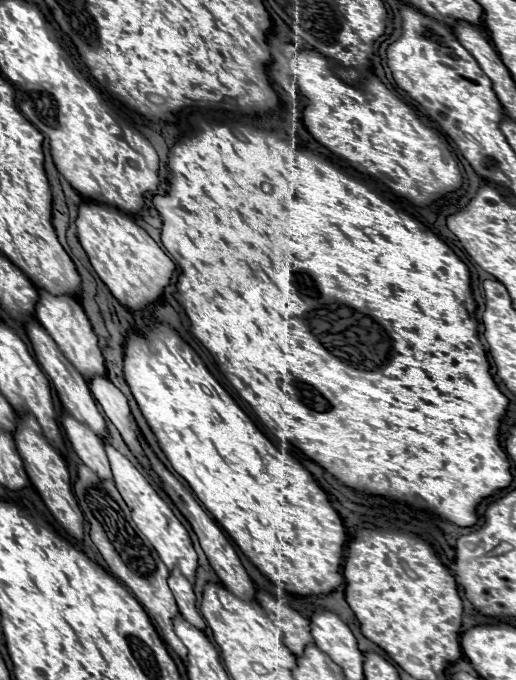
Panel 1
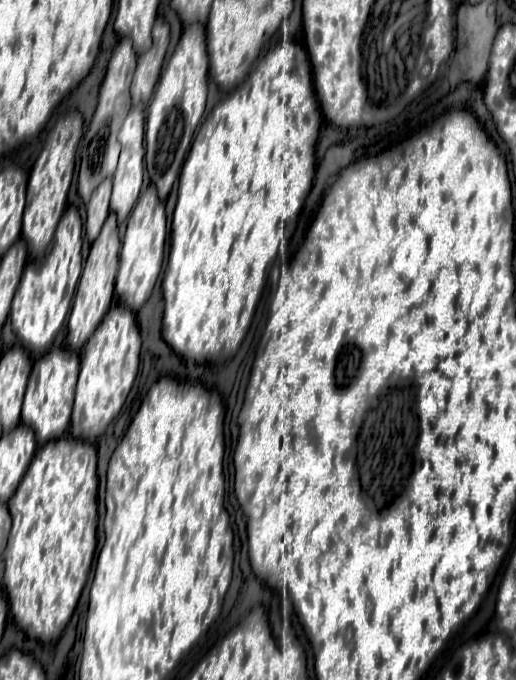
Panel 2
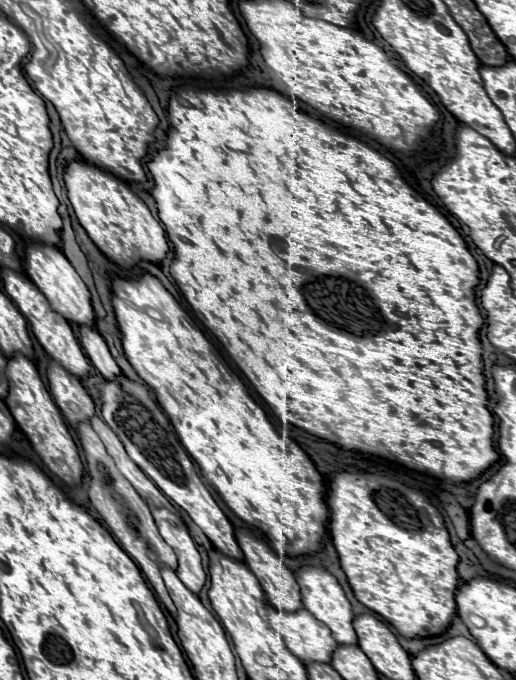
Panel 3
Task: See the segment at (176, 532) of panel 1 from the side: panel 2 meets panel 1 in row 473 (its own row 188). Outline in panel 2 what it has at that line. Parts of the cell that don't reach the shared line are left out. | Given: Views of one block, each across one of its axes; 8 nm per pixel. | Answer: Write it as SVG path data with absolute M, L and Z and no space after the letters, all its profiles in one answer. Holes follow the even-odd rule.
M140 104L132 106L124 118L118 132L118 142L122 152L114 174L110 206L122 222L138 200L144 174L144 108Z

